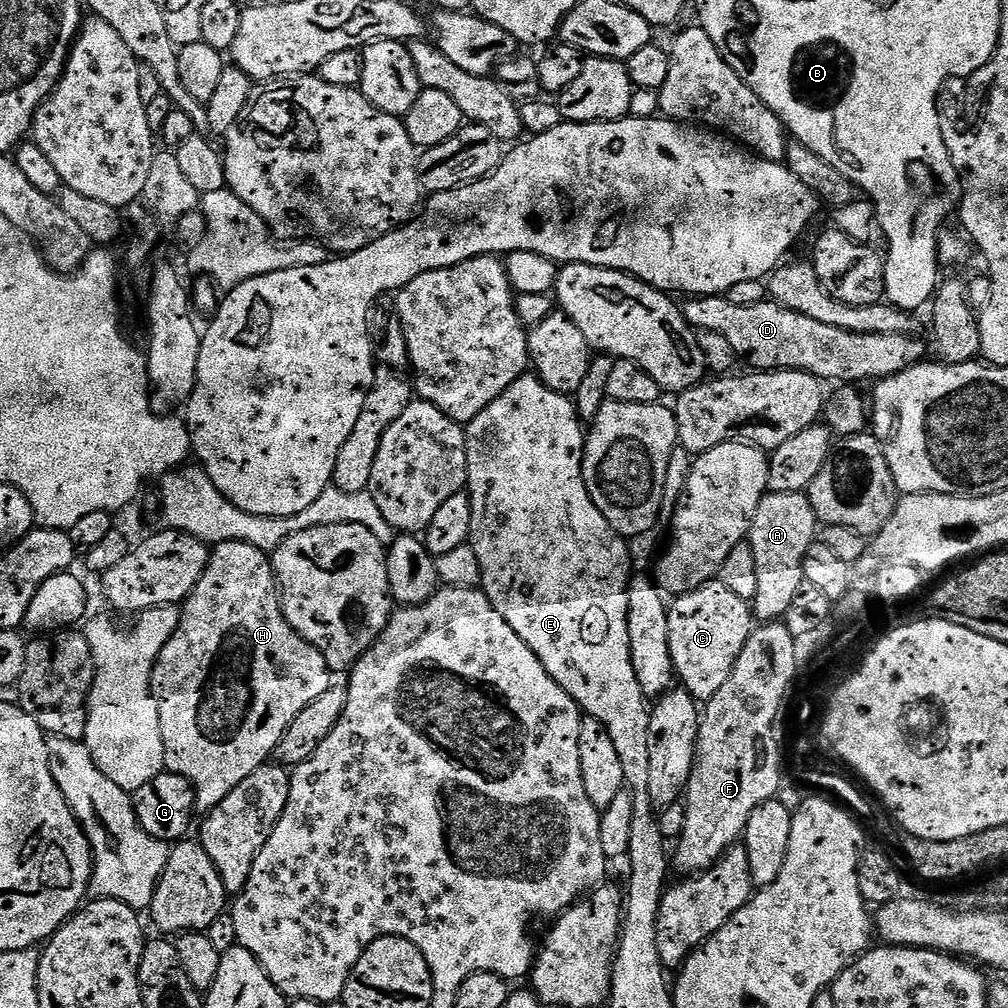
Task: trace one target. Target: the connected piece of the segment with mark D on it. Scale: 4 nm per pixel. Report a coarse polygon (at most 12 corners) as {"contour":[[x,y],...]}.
{"contour":[[763,300],[683,305],[752,370],[885,380],[925,359],[916,334],[858,334]]}

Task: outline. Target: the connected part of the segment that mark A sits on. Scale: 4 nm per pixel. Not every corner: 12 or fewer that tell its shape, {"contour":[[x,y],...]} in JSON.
{"contour":[[768,492],[746,537],[757,621],[783,621],[818,521],[804,492]]}

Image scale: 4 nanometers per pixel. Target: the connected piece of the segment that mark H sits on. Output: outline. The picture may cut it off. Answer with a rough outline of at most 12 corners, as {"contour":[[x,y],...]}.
{"contour":[[222,542],[152,672],[207,814],[326,690],[269,553]]}

